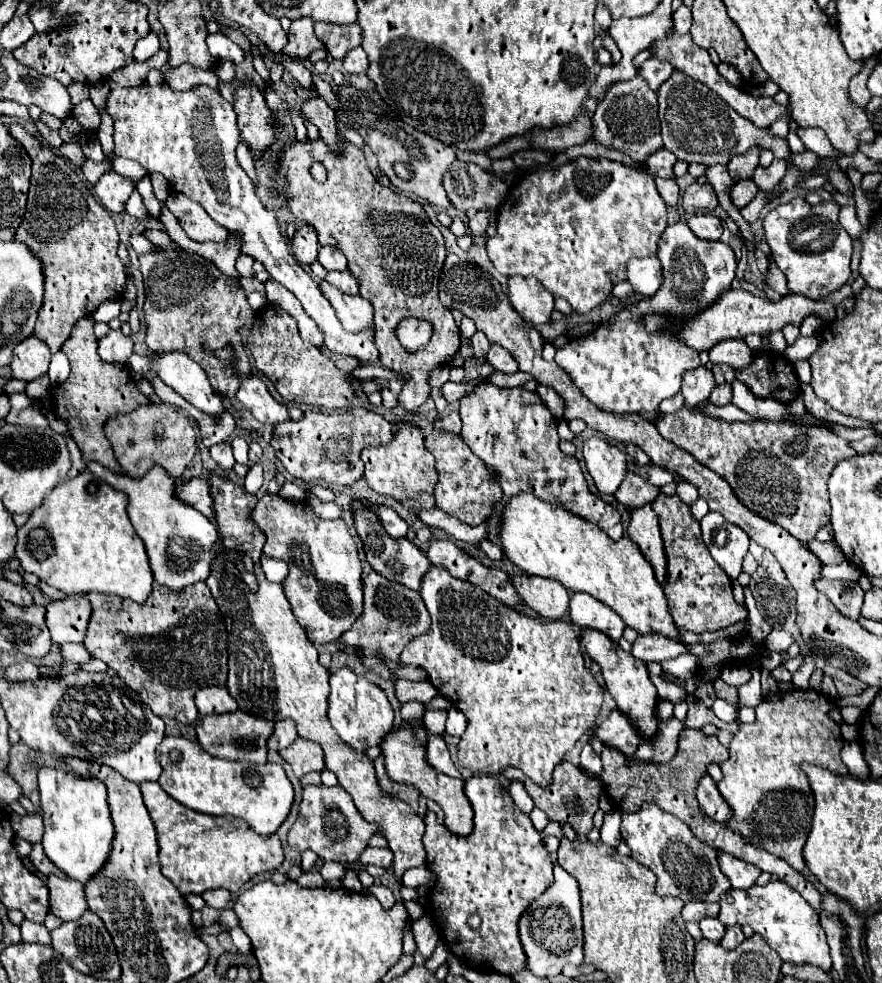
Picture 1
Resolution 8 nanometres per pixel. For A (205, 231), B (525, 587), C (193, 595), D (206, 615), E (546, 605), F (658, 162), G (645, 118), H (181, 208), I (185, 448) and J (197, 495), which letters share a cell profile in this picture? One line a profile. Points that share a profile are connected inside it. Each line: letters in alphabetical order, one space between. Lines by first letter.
A H
B E
C D
F
G
I
J

